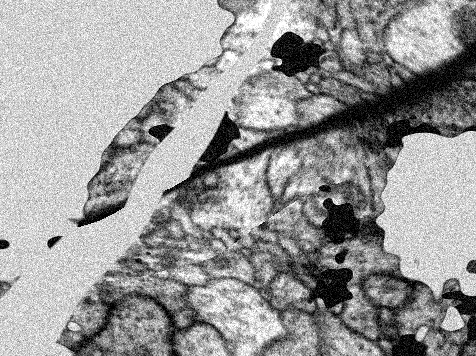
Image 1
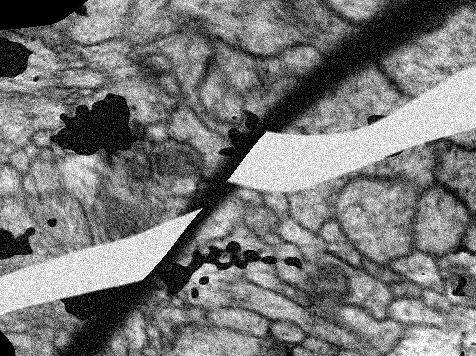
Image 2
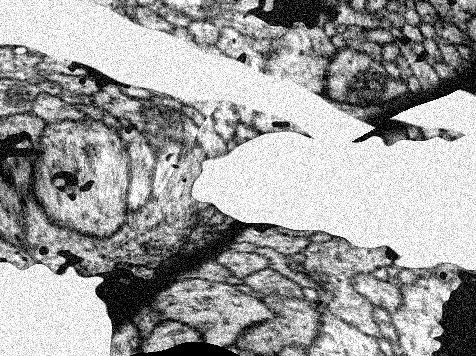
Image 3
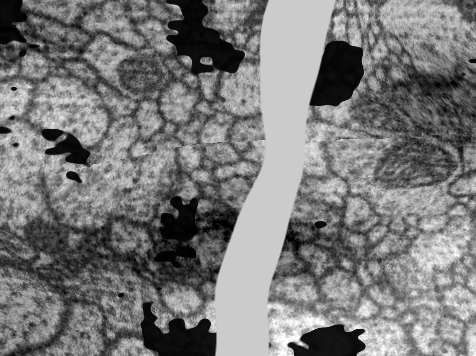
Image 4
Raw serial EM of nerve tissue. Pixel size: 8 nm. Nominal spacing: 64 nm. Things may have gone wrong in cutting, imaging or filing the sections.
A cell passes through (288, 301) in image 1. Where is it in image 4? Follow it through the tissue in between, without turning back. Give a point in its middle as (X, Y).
(342, 290)

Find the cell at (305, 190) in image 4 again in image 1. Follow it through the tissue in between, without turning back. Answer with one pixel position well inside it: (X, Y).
(284, 165)

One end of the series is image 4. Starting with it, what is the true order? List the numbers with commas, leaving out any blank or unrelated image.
4, 2, 3, 1

